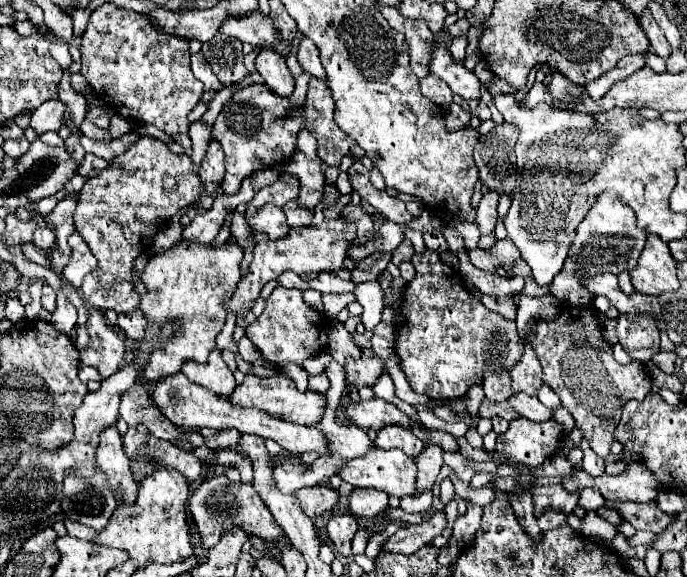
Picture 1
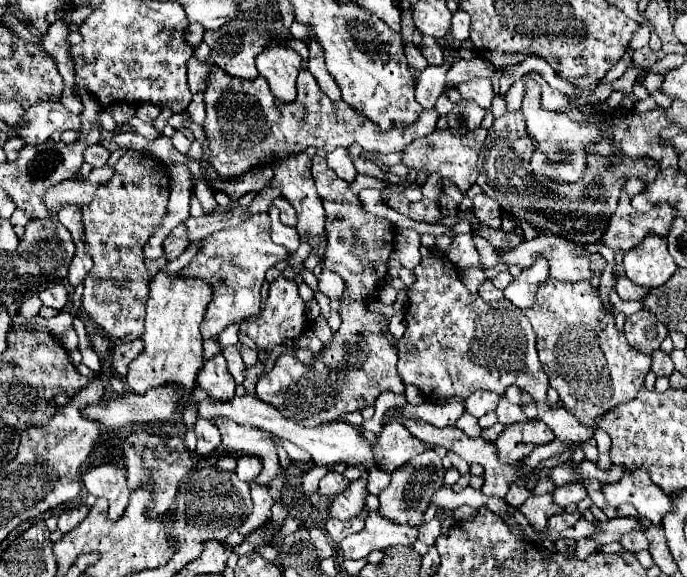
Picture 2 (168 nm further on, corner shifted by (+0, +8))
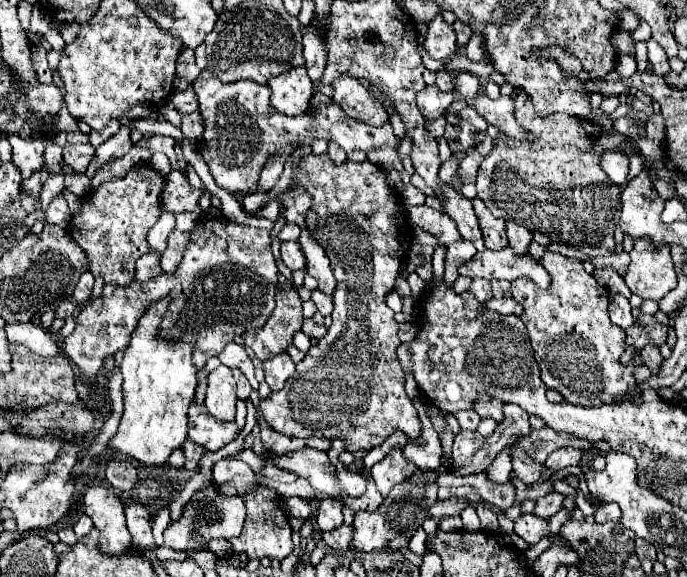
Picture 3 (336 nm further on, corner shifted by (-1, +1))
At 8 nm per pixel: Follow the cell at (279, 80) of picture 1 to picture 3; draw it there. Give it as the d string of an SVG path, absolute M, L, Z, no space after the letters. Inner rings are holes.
M306 67L290 69L276 79L270 79L272 105L284 115L302 115L308 111L314 85L306 73Z

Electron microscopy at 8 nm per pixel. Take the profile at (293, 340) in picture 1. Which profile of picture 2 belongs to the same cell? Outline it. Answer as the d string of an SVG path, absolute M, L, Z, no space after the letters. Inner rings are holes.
M279 276L269 288L269 298L267 298L267 306L263 310L263 316L255 322L251 322L251 320L241 322L241 332L247 334L257 344L259 350L271 352L277 344L285 344L287 340L299 338L307 330L307 326L309 326L309 318L305 312L305 302L297 292L295 280Z

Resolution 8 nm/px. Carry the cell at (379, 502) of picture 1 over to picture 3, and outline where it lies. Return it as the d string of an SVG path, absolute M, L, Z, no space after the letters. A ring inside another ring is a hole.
M330 497L322 499L316 523L318 523L320 531L332 531L332 529L340 527L342 525L342 503L338 499L330 499Z

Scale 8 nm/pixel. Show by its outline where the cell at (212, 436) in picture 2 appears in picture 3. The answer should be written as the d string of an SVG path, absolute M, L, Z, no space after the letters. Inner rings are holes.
M190 439L184 441L182 449L184 449L184 457L186 457L186 459L194 459L194 461L198 461L198 459L204 455L204 447L196 447Z

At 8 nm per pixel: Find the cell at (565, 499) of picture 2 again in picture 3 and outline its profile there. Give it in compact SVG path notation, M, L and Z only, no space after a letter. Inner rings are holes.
M552 491L552 493L548 493L548 495L544 495L544 497L540 497L540 499L536 501L536 507L534 507L532 515L550 519L554 513L558 513L558 511L562 509L562 501L564 501L564 495Z

